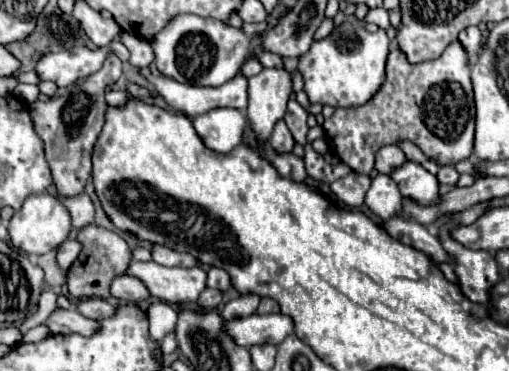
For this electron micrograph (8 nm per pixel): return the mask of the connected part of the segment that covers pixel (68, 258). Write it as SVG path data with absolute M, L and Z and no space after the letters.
M68 238L66 242L62 242L62 246L58 248L58 254L56 254L56 262L58 262L58 266L60 266L62 270L68 270L68 268L72 266L74 258L78 256L80 248L82 248L82 246L78 246L78 242L72 240L72 238Z

